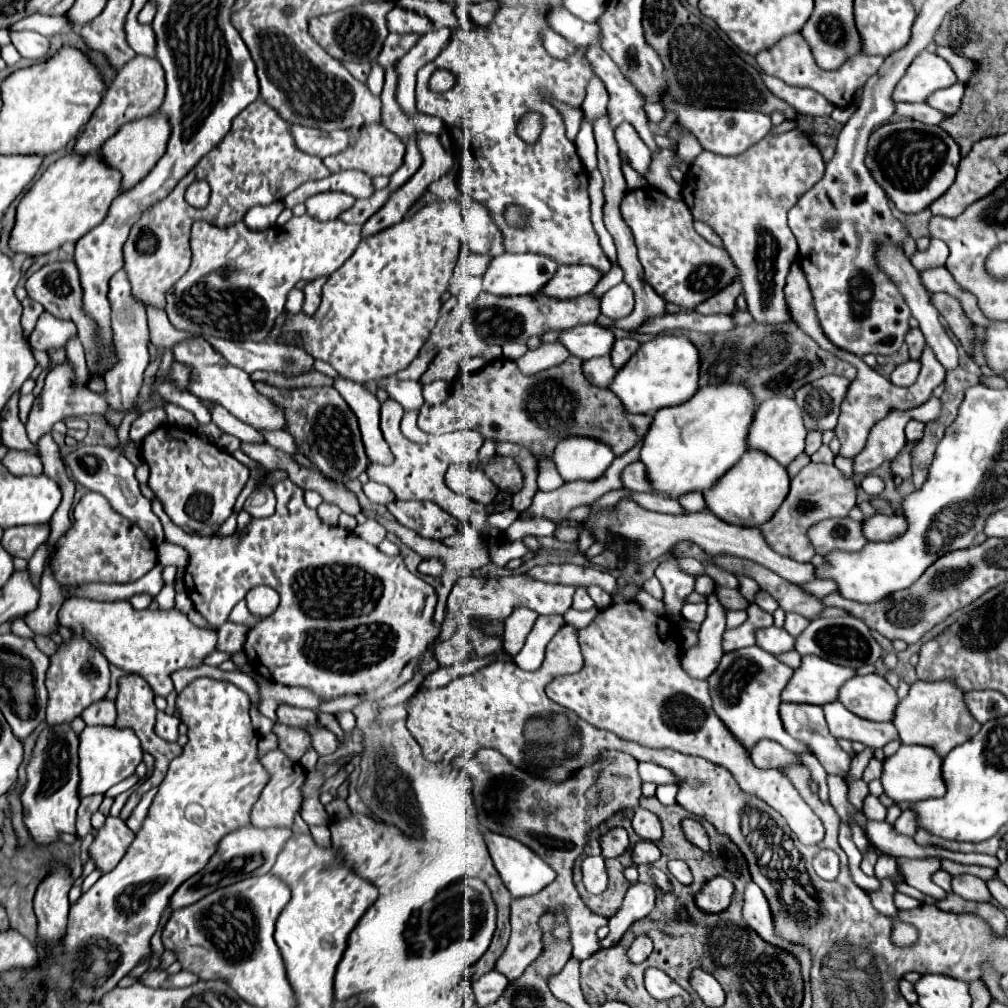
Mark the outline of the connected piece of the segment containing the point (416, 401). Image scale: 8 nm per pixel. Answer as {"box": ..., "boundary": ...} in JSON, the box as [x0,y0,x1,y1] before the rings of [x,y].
{"box":[376,376,422,412],"boundary":[[[396,376],[384,378],[376,382],[378,386],[384,386],[388,394],[404,408],[404,412],[422,408],[422,384],[418,380],[398,380]]]}

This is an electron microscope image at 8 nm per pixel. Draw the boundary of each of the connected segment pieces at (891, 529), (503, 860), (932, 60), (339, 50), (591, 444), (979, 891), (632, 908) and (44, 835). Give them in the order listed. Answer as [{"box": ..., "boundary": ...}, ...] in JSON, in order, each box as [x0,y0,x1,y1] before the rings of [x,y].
[{"box":[862,514,906,542],"boundary":[[[874,514],[862,522],[862,534],[868,542],[882,542],[892,540],[900,534],[904,534],[906,520],[904,516],[882,516]]]},{"box":[484,832,554,898],"boundary":[[[484,832],[484,840],[486,840],[486,846],[490,850],[490,856],[494,860],[494,866],[504,882],[504,886],[510,890],[512,898],[520,898],[520,896],[530,896],[530,894],[536,894],[540,892],[548,882],[554,880],[554,870],[536,854],[532,852],[528,846],[524,846],[522,842],[510,838],[510,836],[504,836],[504,834],[496,834],[496,832]]]},{"box":[894,52,958,102],"boundary":[[[920,52],[908,66],[908,72],[894,88],[894,102],[924,102],[932,92],[958,82],[946,60],[932,52]]]},{"box":[310,2,394,62],"boundary":[[[364,2],[356,8],[338,10],[326,16],[310,20],[310,34],[314,40],[340,62],[374,62],[388,36],[386,14],[394,8],[394,2]]]},{"box":[554,438,614,482],"boundary":[[[572,438],[562,440],[554,452],[554,464],[564,482],[598,480],[612,464],[614,454],[606,444],[596,440]]]},{"box":[952,874,990,902],"boundary":[[[970,874],[954,876],[952,878],[952,892],[956,892],[958,896],[962,896],[966,900],[976,900],[976,902],[990,900],[990,892],[986,888],[986,882],[978,876],[970,876]]]},{"box":[598,882,656,950],"boundary":[[[642,882],[632,884],[626,892],[626,898],[624,898],[622,908],[618,910],[618,914],[608,920],[610,934],[598,942],[598,948],[600,950],[610,948],[612,944],[616,944],[616,940],[620,940],[622,932],[632,922],[648,916],[654,908],[654,898],[656,898],[656,888],[652,884],[642,884]]]},{"box":[22,722,80,844],"boundary":[[[68,722],[62,724],[44,724],[40,730],[32,758],[26,766],[28,782],[22,790],[22,808],[24,808],[24,824],[32,838],[40,844],[50,844],[58,840],[58,832],[74,834],[76,810],[80,806],[78,786],[80,786],[80,768],[78,768],[78,734]]]}]

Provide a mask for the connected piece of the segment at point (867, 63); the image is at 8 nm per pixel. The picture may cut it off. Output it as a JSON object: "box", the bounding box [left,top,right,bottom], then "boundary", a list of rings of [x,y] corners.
{"box":[756,34,884,108],"boundary":[[[788,34],[782,40],[778,40],[772,48],[766,48],[764,52],[756,54],[756,62],[758,66],[768,74],[768,76],[776,76],[790,86],[800,88],[812,88],[816,92],[820,92],[824,98],[828,98],[828,102],[832,102],[838,108],[846,108],[852,104],[854,94],[864,88],[864,84],[868,82],[870,76],[874,76],[880,68],[880,64],[884,62],[884,56],[866,56],[866,54],[856,54],[850,56],[838,70],[822,70],[816,62],[814,56],[806,44],[806,40],[800,34]]]}

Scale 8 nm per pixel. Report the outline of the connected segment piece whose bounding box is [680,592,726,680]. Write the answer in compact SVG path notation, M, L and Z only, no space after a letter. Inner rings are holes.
M714 592L707 596L706 618L700 626L700 642L696 648L688 648L680 662L682 668L698 680L706 680L716 668L724 654L722 636L726 630L726 611Z

